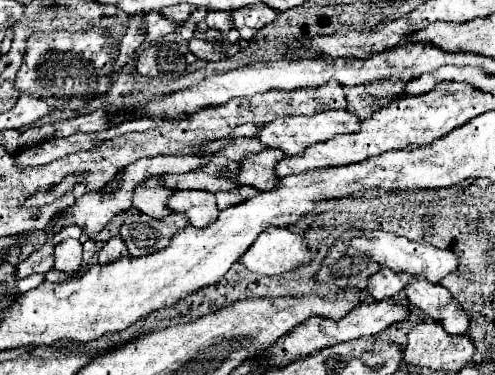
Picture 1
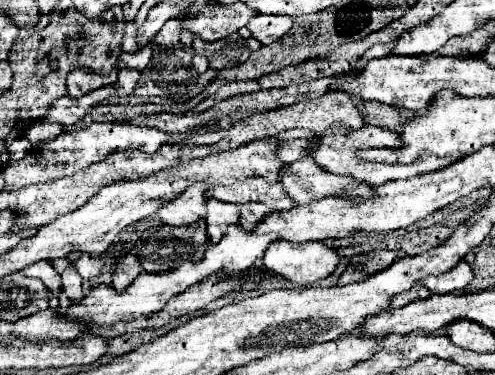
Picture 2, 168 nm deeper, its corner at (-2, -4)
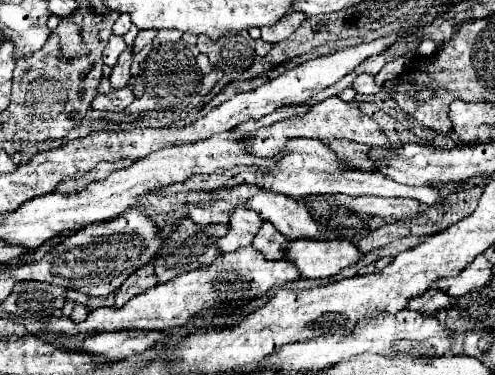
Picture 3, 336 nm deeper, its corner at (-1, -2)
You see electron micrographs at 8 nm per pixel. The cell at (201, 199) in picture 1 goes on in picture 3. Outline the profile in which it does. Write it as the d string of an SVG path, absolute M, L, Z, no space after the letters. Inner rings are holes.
M237 206L235 210L231 210L231 218L227 224L229 232L225 236L217 238L219 252L227 254L227 252L235 252L243 246L249 246L253 236L257 234L261 222L263 222L263 218L253 210L247 210L243 206Z

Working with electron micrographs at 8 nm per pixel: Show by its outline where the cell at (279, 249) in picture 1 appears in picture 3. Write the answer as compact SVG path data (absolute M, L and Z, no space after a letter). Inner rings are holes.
M305 240L287 242L285 260L293 262L303 278L329 278L341 268L355 264L361 252L353 242L319 242Z

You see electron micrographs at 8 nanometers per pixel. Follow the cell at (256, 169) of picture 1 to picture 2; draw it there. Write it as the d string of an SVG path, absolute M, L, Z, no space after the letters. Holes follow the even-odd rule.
M310 156L286 166L280 182L286 194L296 204L310 204L326 196L342 196L342 194L348 198L362 198L362 200L374 198L374 190L370 184L358 182L348 176L336 176L320 168Z

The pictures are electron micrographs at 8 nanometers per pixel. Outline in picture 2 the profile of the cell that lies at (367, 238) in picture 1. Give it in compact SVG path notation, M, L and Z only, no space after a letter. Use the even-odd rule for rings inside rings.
M460 260L456 268L440 274L440 278L426 280L426 286L434 294L454 294L454 292L462 292L472 282L472 278L474 278L472 268L464 260Z

